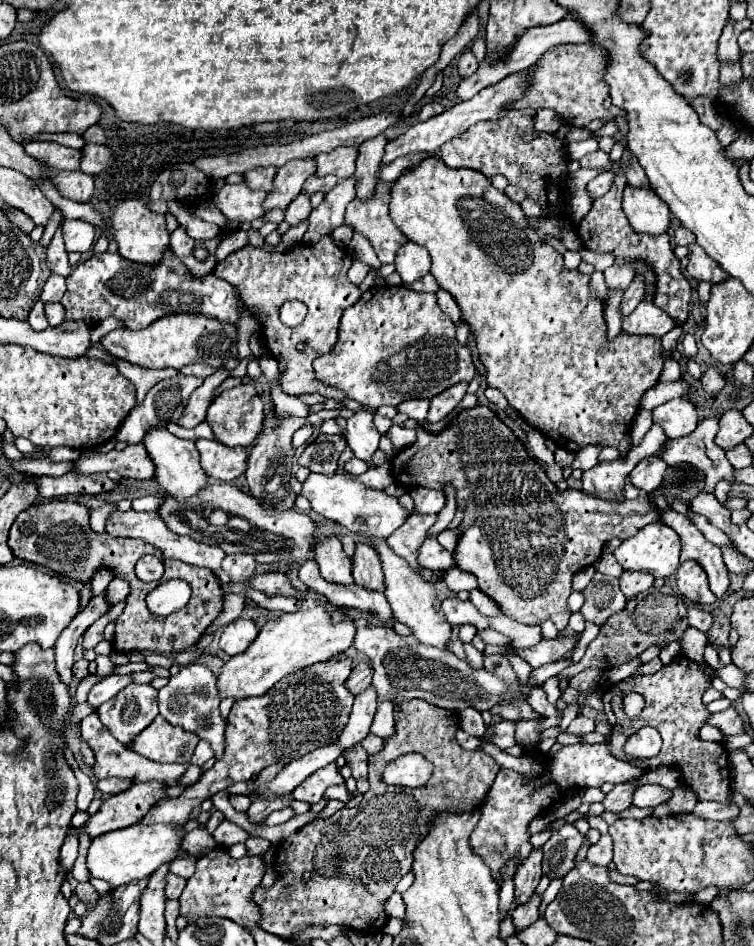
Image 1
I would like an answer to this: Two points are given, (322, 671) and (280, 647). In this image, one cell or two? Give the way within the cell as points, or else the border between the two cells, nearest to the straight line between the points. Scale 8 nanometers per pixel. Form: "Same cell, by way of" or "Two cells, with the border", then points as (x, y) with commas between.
Two cells, with the border (257, 697), (265, 695), (281, 678), (288, 676), (290, 673), (298, 672), (309, 666), (309, 664), (329, 660), (329, 658), (334, 658), (344, 653)

